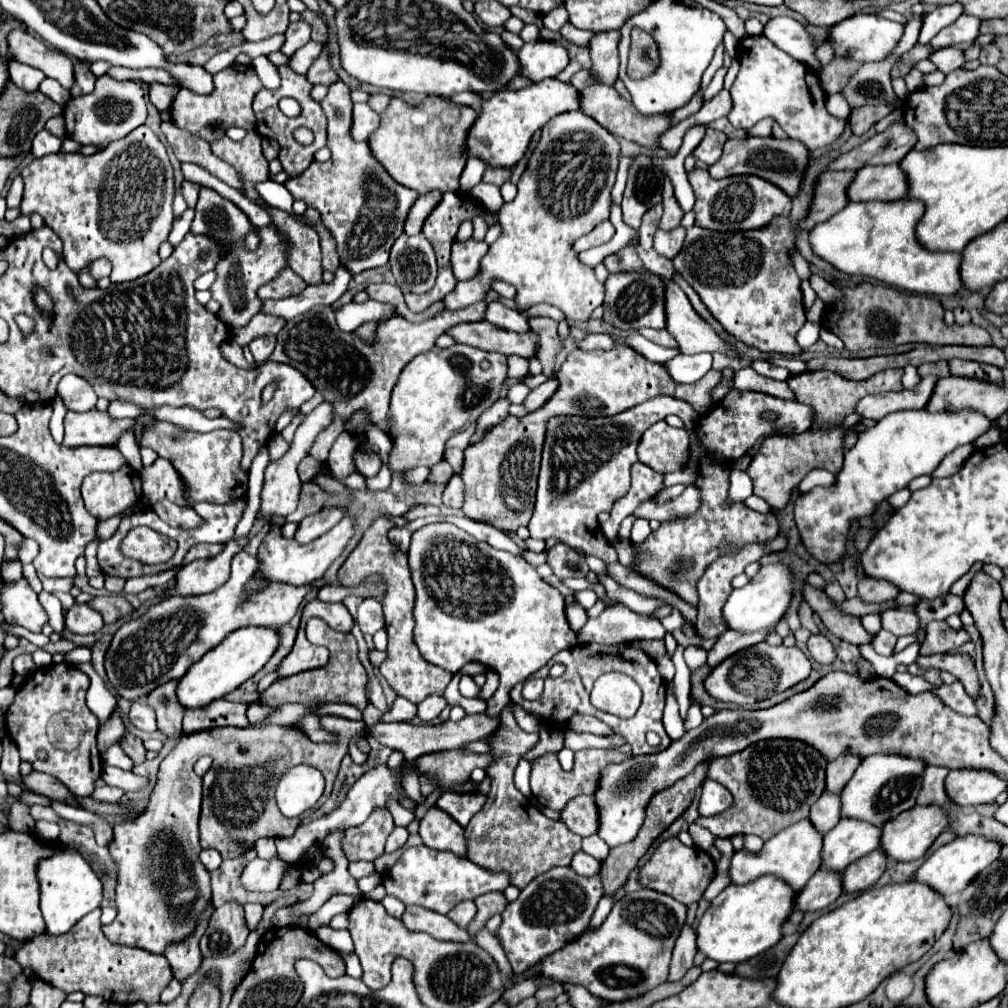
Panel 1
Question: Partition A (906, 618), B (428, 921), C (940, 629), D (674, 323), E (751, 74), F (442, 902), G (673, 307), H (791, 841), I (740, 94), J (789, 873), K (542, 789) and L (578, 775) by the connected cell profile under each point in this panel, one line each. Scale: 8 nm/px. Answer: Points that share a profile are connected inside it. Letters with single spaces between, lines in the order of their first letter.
A
B
C
D G
E I
F
H J
K L

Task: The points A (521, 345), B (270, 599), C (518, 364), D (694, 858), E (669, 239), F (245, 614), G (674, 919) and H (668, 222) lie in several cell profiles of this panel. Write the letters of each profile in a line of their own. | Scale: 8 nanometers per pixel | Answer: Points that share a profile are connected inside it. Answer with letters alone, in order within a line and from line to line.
A
B F
C
D
E
G
H

